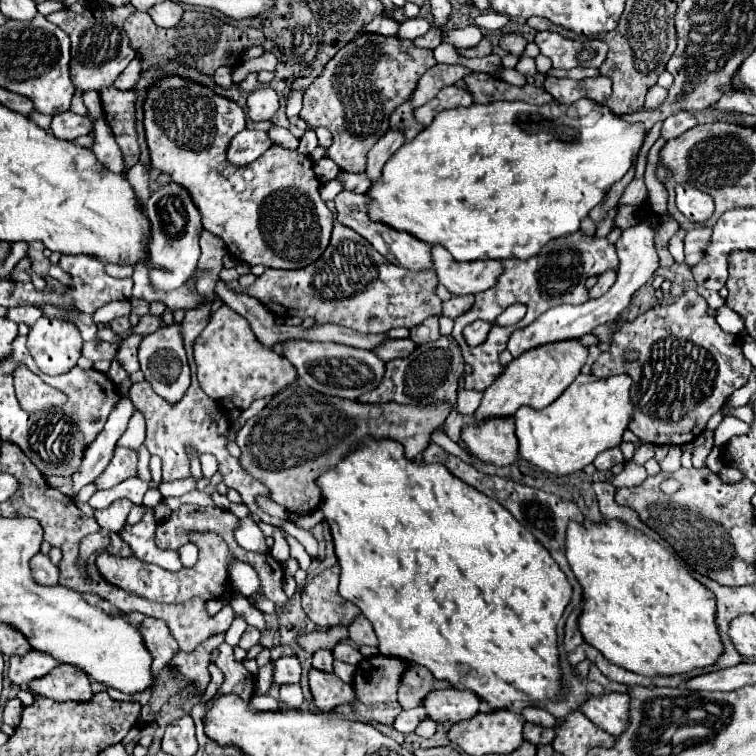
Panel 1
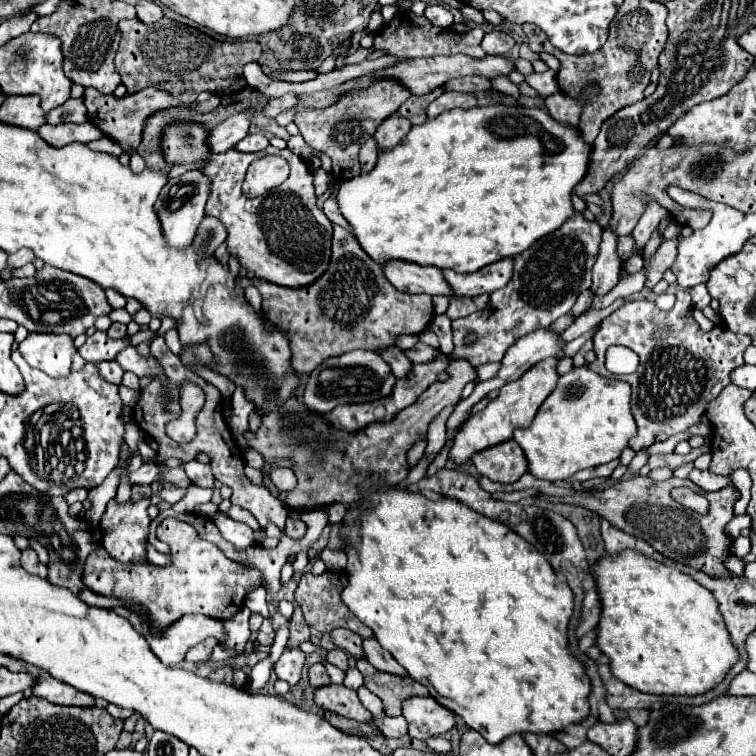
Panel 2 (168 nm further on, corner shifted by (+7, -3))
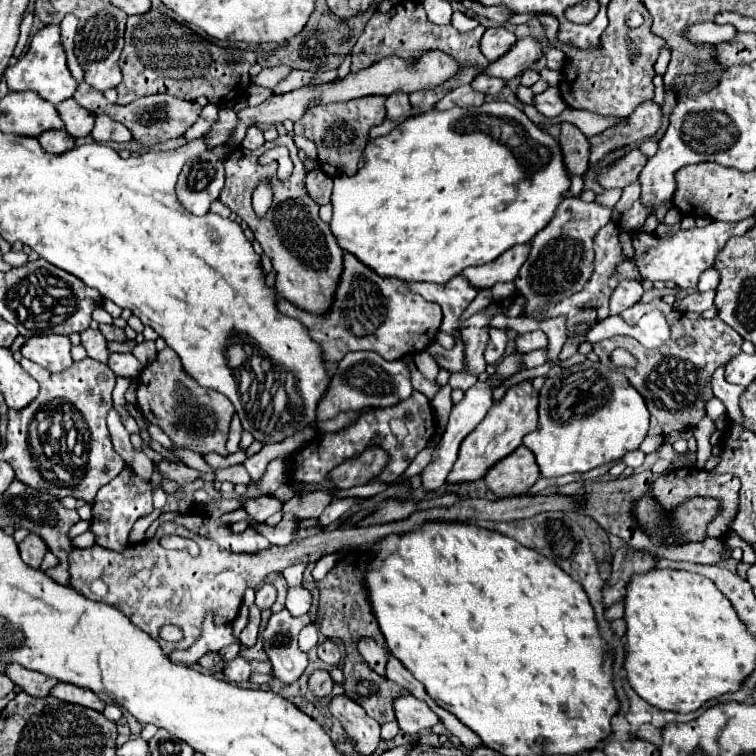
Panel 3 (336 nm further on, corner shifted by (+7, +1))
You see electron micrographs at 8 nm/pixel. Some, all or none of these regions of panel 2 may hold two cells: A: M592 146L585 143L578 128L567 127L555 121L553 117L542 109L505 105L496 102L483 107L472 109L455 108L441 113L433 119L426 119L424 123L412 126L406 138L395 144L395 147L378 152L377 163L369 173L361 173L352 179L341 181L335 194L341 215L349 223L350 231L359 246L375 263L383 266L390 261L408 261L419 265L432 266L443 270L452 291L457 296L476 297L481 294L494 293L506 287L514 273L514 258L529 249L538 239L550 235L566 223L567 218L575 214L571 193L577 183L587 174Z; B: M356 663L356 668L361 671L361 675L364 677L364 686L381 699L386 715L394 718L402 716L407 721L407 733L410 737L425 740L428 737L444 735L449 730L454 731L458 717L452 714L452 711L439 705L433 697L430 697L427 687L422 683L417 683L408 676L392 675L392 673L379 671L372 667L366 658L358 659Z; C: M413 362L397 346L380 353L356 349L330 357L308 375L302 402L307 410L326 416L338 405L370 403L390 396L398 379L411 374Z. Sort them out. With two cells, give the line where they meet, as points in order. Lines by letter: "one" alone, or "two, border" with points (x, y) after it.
A: two, border (513, 258), (499, 259), (473, 272), (463, 273), (449, 268), (443, 270)
B: two, border (429, 696), (413, 695), (408, 697), (401, 704), (402, 715)
C: two, border (379, 353), (379, 356), (388, 365), (397, 379)

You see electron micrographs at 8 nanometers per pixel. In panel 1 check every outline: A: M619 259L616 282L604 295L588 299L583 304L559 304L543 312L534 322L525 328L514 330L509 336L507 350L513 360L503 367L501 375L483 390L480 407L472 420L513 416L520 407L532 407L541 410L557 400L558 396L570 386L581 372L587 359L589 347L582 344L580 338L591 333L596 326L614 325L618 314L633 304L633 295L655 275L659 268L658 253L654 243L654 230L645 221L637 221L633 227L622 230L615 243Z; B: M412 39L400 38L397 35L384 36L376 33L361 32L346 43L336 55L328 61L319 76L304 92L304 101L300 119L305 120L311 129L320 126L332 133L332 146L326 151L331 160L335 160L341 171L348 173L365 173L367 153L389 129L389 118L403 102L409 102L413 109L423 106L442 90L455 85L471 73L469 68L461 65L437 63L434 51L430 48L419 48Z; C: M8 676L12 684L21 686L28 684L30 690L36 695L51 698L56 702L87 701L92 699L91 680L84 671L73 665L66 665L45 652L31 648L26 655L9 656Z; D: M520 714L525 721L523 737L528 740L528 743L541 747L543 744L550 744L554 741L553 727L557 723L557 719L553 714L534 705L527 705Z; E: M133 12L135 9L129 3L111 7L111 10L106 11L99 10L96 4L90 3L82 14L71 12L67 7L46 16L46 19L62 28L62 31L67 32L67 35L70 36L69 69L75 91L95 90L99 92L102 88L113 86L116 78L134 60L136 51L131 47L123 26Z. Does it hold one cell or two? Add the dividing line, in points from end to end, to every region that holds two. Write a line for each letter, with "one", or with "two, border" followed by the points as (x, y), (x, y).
A: two, border (579, 339), (569, 338), (543, 343), (513, 357)
B: two, border (437, 63), (417, 80), (415, 88), (407, 100)
C: two, border (63, 663), (59, 663), (28, 684)
D: two, border (525, 722), (539, 723), (552, 728)
E: one

